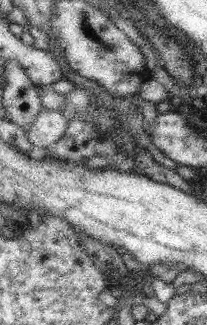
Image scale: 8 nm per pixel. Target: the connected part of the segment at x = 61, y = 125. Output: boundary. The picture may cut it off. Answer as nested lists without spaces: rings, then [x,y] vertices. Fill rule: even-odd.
[[[41,109],[24,130],[30,145],[51,148],[56,145],[67,129],[67,120],[57,110]]]

